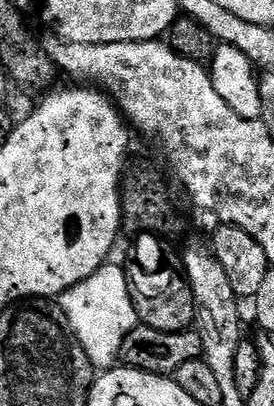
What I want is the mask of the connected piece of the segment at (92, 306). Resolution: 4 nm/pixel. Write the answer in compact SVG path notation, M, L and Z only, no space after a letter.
M105 264L86 280L74 284L59 295L58 301L68 321L68 327L82 344L93 371L107 372L120 362L122 340L138 324L136 306L128 291L128 276L123 265Z

